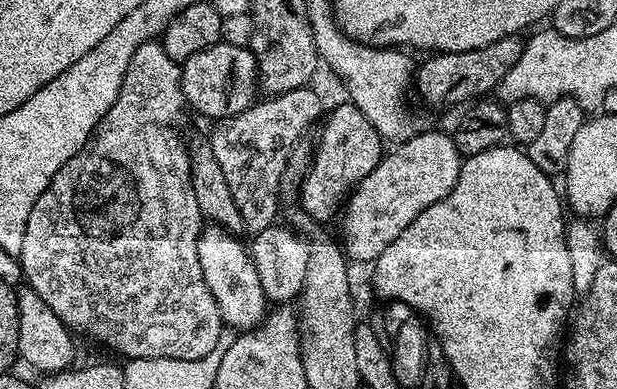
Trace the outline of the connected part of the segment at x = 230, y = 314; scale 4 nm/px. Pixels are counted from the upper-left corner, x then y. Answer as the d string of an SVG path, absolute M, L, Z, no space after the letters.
M220 226L202 227L199 238L199 266L203 266L203 278L211 298L219 306L222 325L234 330L248 330L257 327L267 315L267 297L260 285L259 274L250 256L250 249L237 241L234 233Z

